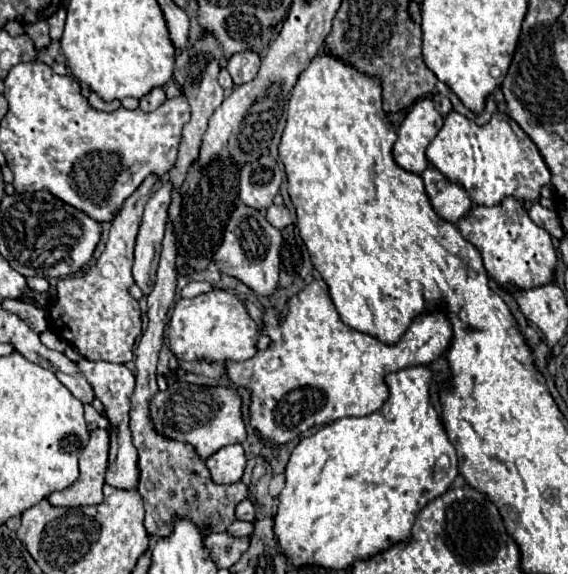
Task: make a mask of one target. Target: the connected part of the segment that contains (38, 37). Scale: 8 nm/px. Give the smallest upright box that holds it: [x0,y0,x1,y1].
[25,21,49,49]

